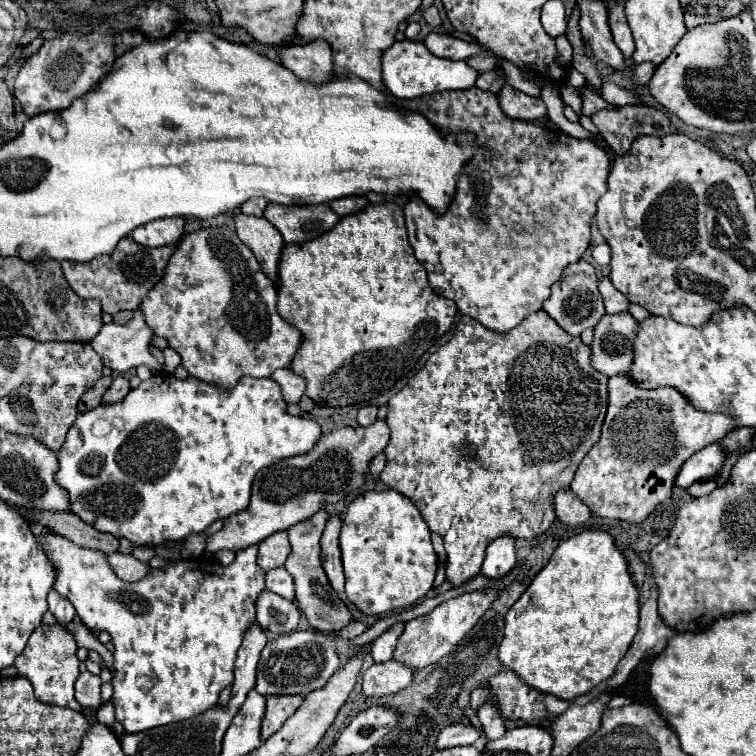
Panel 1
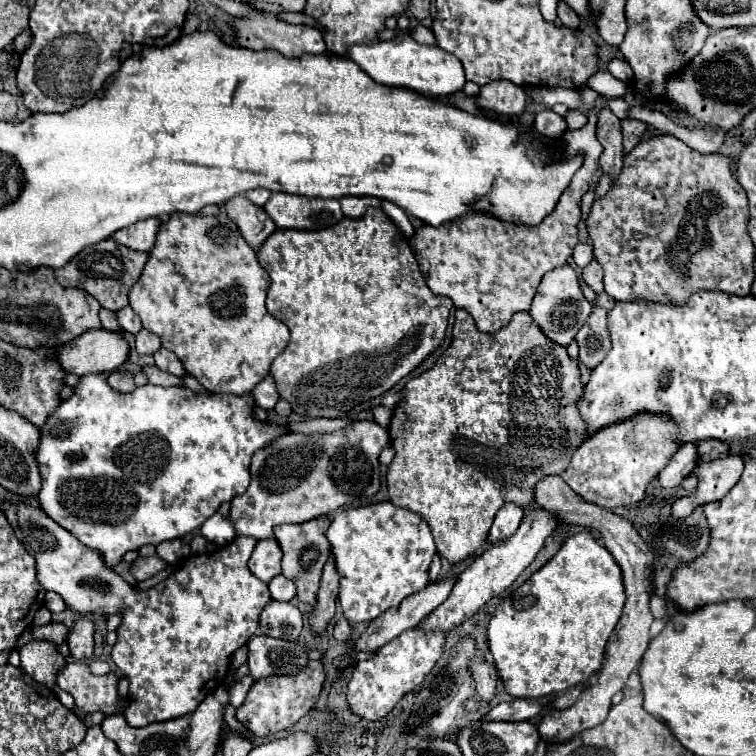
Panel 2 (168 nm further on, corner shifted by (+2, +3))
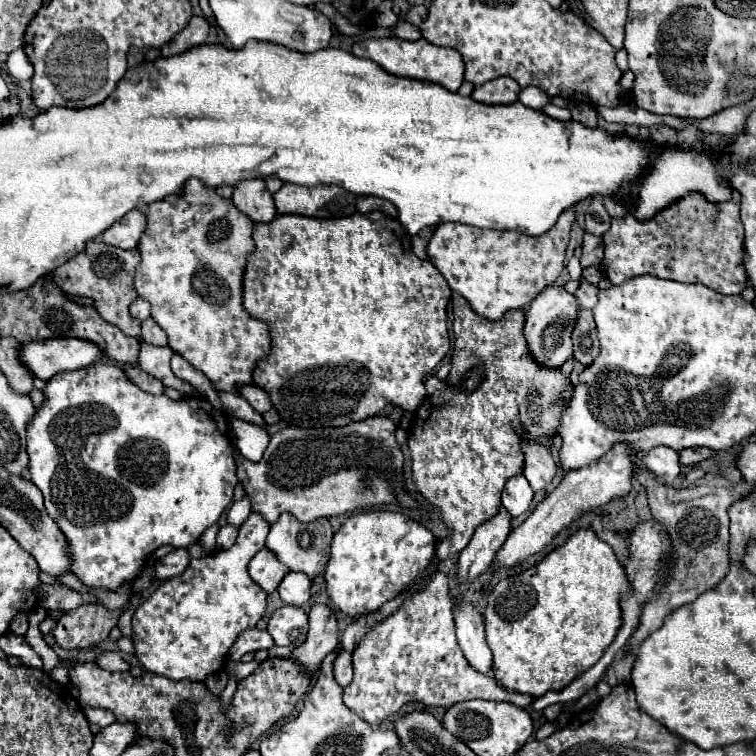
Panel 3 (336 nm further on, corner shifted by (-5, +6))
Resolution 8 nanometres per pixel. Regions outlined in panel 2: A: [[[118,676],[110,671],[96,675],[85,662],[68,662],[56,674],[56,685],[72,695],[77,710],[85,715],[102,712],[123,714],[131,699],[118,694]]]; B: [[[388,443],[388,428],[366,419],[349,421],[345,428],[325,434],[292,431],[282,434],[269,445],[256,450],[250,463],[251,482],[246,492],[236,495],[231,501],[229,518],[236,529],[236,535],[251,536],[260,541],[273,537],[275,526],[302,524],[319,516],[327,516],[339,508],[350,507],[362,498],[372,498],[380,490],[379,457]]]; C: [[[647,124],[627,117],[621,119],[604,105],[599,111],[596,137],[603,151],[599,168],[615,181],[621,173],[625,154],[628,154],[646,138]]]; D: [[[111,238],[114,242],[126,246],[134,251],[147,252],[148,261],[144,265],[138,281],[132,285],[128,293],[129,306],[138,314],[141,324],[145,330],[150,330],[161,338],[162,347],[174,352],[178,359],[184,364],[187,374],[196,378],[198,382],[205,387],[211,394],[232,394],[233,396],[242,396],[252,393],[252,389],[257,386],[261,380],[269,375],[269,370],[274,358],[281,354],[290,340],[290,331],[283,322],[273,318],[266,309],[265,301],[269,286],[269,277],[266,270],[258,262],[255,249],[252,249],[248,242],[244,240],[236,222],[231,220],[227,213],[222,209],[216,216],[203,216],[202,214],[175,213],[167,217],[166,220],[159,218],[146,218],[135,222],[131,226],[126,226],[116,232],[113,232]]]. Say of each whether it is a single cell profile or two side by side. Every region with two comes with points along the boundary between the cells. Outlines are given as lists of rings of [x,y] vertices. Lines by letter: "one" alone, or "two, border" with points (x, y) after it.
A: one
B: one
C: two, border (621, 119), (622, 144), (625, 153)
D: two, border (162, 220), (156, 236), (148, 252)

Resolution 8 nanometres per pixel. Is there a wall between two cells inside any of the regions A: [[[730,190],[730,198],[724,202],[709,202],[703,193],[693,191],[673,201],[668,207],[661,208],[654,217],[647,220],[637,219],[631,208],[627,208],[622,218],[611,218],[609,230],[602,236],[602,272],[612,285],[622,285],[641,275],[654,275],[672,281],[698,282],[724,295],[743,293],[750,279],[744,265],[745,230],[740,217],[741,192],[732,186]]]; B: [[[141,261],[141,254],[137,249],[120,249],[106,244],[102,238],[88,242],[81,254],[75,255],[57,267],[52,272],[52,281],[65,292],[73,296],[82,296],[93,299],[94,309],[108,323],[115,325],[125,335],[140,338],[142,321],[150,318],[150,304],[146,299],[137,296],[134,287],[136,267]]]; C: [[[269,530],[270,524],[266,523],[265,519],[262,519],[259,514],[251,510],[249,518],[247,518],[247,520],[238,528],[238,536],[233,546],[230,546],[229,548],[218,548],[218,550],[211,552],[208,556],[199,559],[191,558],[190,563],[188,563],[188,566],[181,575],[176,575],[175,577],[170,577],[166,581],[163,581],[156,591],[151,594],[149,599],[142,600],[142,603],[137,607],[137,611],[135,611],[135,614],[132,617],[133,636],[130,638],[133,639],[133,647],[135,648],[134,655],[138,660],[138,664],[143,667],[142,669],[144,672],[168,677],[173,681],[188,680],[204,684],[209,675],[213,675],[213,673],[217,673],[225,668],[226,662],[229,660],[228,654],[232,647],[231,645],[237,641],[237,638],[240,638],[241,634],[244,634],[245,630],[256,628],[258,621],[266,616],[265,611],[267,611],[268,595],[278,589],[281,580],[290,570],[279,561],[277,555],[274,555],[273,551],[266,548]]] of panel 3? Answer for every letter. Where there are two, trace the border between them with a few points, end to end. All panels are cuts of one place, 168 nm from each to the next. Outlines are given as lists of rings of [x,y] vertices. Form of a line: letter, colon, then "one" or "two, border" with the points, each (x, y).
A: one
B: two, border (137, 296), (130, 303), (128, 311), (135, 319), (141, 321)
C: two, border (265, 548), (262, 548), (248, 563), (247, 572), (268, 594)

